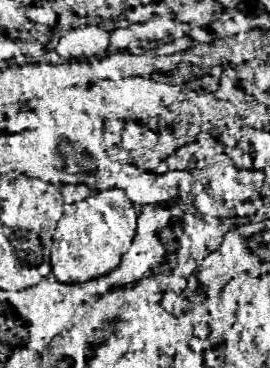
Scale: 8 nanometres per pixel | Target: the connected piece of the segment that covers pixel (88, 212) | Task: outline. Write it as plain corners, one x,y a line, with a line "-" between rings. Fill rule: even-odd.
119,188
93,190
91,196
67,204
53,230
49,262
59,282
85,282
109,272
131,246
139,208

